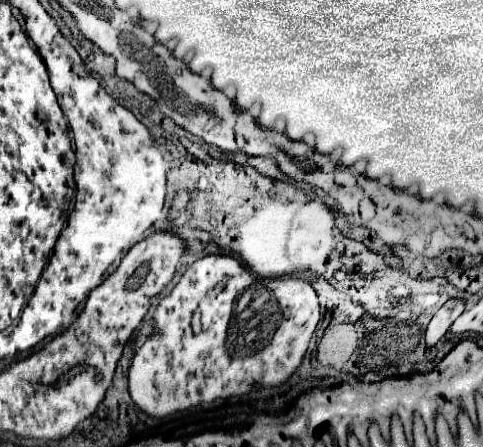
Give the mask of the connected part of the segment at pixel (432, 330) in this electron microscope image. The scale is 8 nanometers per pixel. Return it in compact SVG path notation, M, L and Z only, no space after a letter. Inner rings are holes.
M448 300L430 320L426 328L426 346L432 348L436 342L450 330L452 322L464 312L464 302L462 300Z

